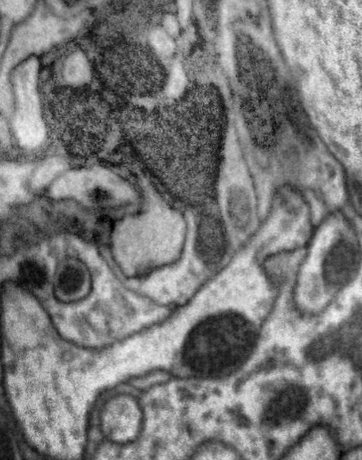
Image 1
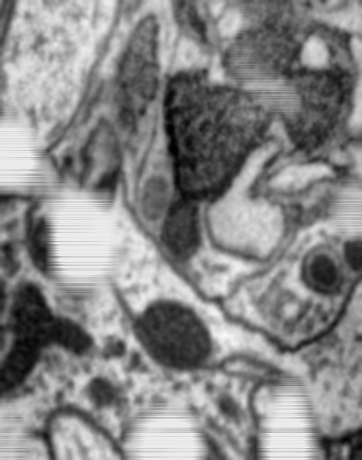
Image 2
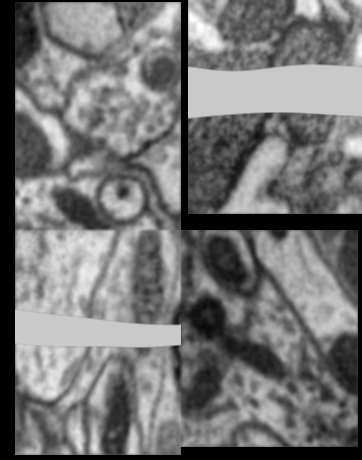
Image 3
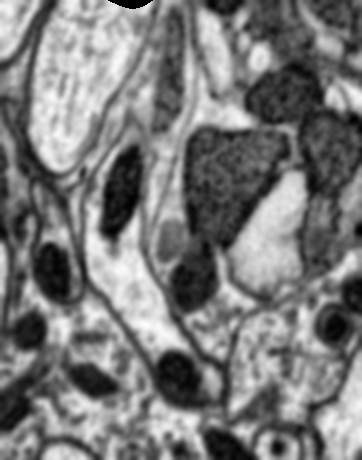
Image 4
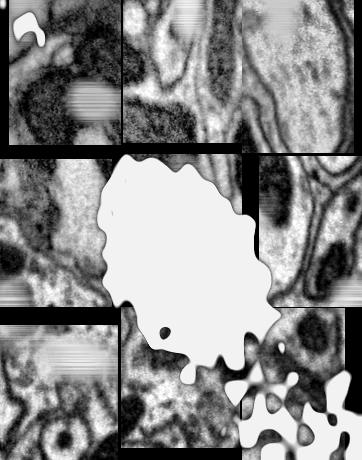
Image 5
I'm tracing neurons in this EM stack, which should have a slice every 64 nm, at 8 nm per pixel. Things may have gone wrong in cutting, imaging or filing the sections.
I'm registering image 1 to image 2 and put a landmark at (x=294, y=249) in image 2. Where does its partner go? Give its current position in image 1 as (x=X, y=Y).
(x=98, y=260)

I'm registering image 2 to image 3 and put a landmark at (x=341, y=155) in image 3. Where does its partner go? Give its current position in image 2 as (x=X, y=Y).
(x=339, y=159)

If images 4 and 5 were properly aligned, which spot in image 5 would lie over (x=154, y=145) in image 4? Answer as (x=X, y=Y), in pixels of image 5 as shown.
(x=229, y=127)

